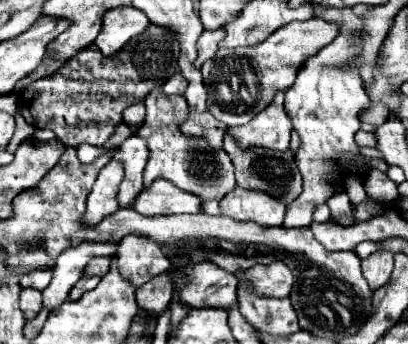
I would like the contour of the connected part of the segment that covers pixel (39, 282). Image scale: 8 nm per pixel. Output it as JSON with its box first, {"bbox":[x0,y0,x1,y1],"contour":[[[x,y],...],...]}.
{"bbox":[21,269,51,291],"contour":[[[45,269],[45,271],[31,271],[31,273],[23,275],[21,287],[31,287],[31,289],[43,291],[49,281],[51,281],[51,271],[49,269]]]}

